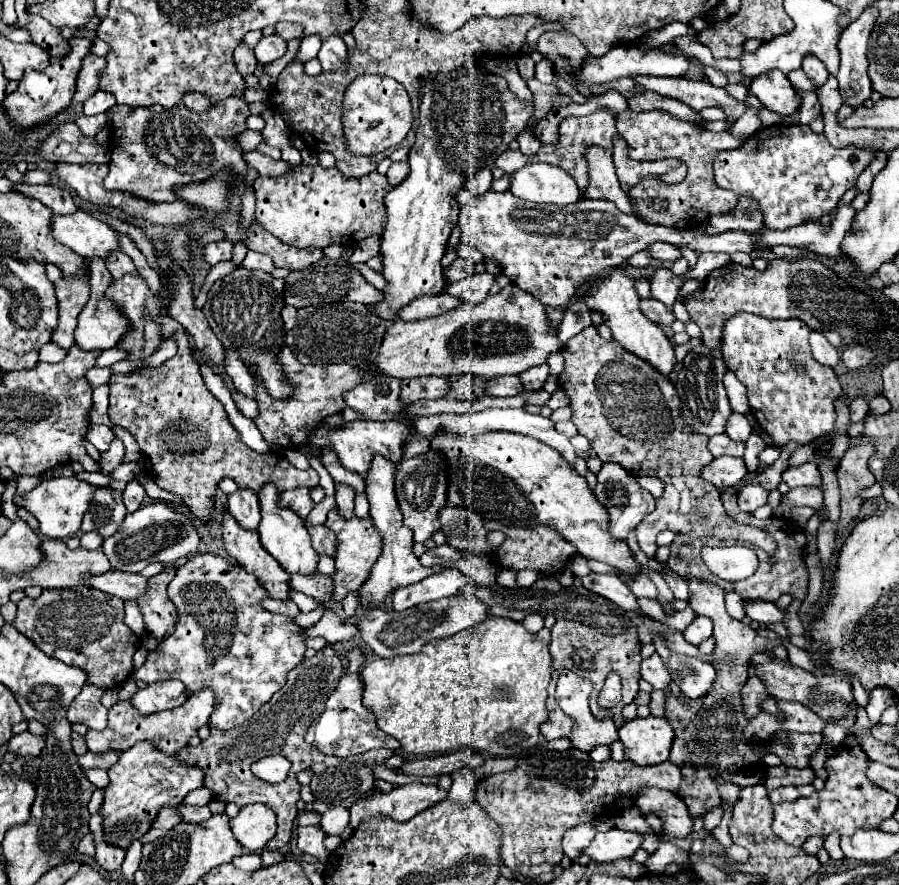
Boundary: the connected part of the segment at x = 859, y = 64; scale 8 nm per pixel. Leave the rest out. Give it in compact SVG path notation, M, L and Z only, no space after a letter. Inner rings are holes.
M874 7L864 9L864 13L856 21L852 21L852 25L844 29L840 43L838 43L840 93L844 97L844 103L850 103L854 107L860 107L872 93L870 79L868 79L866 47L868 47L872 25L876 21L876 13L878 11Z

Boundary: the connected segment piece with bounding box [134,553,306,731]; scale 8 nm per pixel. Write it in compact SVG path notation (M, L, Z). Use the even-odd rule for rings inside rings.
M210 553L192 557L176 571L176 577L168 585L168 595L178 609L176 629L168 639L160 641L158 647L148 653L146 663L134 673L134 679L142 679L146 683L178 679L186 685L188 695L200 689L212 689L214 711L208 719L210 729L224 731L242 725L264 703L268 703L276 691L284 687L286 675L304 659L306 629L298 627L292 617L266 611L262 607L262 601L270 599L268 591L256 581L256 577L252 577L252 573L246 573L246 569L240 565L232 565L228 559ZM196 585L218 585L218 591L192 591L192 587Z

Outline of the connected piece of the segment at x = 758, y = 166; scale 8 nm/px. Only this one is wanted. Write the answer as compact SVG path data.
M772 125L748 137L738 149L720 151L714 159L714 173L716 183L722 189L756 199L764 217L764 227L784 231L808 221L820 221L822 215L830 213L840 203L842 195L854 187L858 175L876 159L876 153L878 151L860 149L856 145L848 145L848 149L836 149L830 145L824 133L814 133L808 125Z

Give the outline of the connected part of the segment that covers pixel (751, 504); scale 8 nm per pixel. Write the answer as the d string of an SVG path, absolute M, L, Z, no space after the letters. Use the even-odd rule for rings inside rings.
M752 483L752 485L742 485L740 487L740 493L738 493L738 505L742 511L746 513L754 513L758 507L766 505L768 501L768 491L758 485L758 483Z

